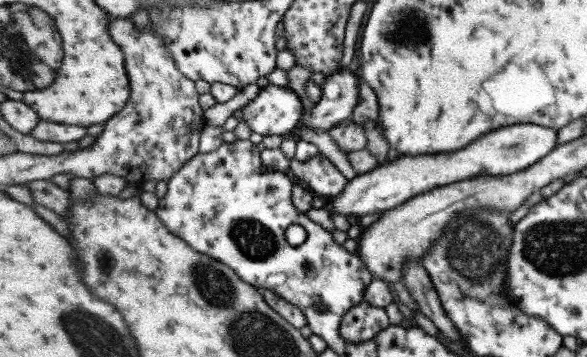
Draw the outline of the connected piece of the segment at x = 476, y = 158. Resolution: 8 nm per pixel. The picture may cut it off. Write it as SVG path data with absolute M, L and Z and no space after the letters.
M526 123L499 128L485 137L479 137L479 141L455 153L438 153L435 157L401 154L394 160L385 161L370 171L355 176L347 184L342 195L326 201L332 206L331 213L333 214L363 217L363 215L372 213L383 213L398 205L403 205L422 193L458 181L465 181L480 174L505 176L521 171L541 161L559 146L557 139L559 139L559 130Z

